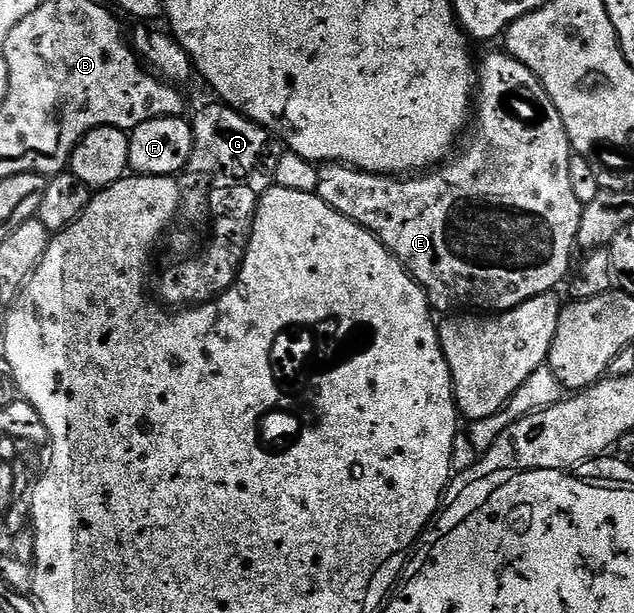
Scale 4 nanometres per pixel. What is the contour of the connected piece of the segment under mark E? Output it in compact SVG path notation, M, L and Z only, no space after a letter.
M499 49L495 55L486 55L482 59L482 64L480 62L477 64L476 118L472 123L472 131L473 127L474 140L467 145L463 155L456 156L457 154L455 154L453 158L443 162L437 169L431 170L429 173L419 174L417 177L373 175L371 171L359 171L356 167L340 163L327 163L318 167L316 194L320 197L320 201L324 201L324 205L336 209L336 213L348 217L348 221L358 223L365 231L373 231L380 242L403 263L406 272L421 285L423 291L426 292L427 299L430 300L431 308L435 312L458 313L466 308L477 309L482 313L511 311L512 308L519 307L521 303L532 297L540 297L544 293L554 291L557 288L557 283L562 278L565 280L572 271L570 254L576 251L580 217L584 205L580 201L576 201L576 193L572 193L572 181L569 180L568 161L572 154L570 138L564 129L564 121L560 117L556 105L548 97L544 85L535 77L532 69L528 69L528 65L524 65L505 50Z

